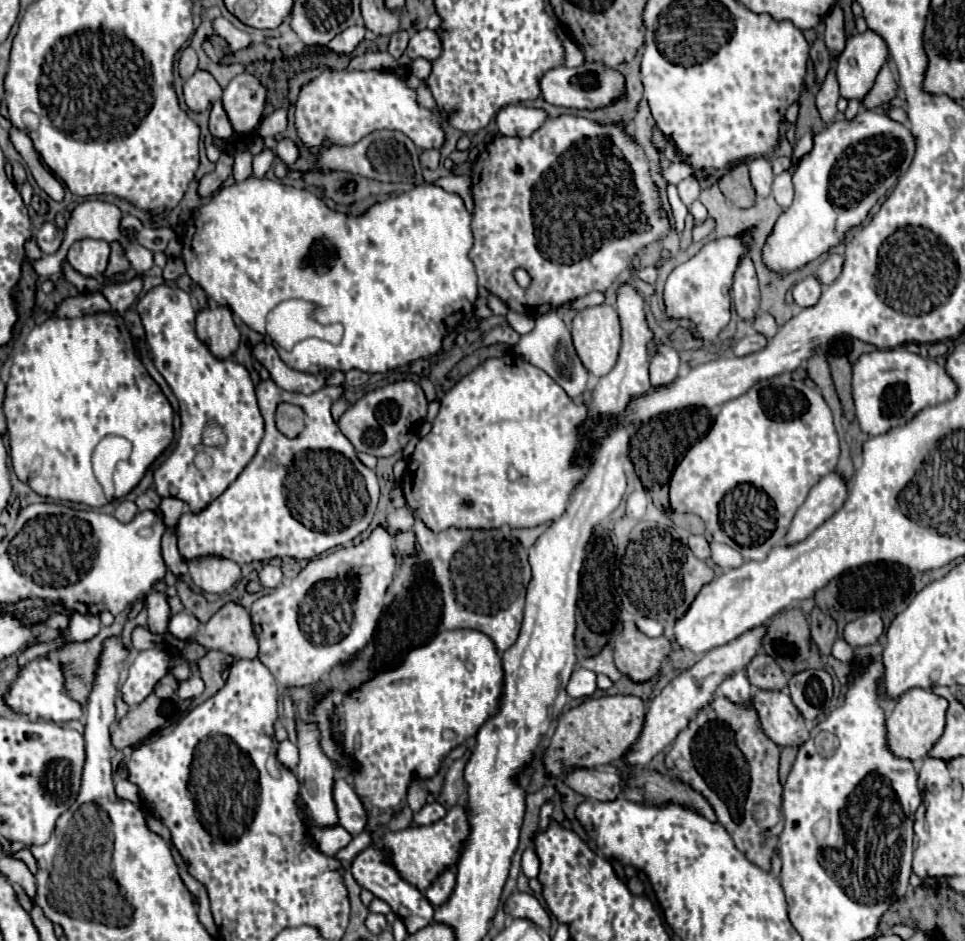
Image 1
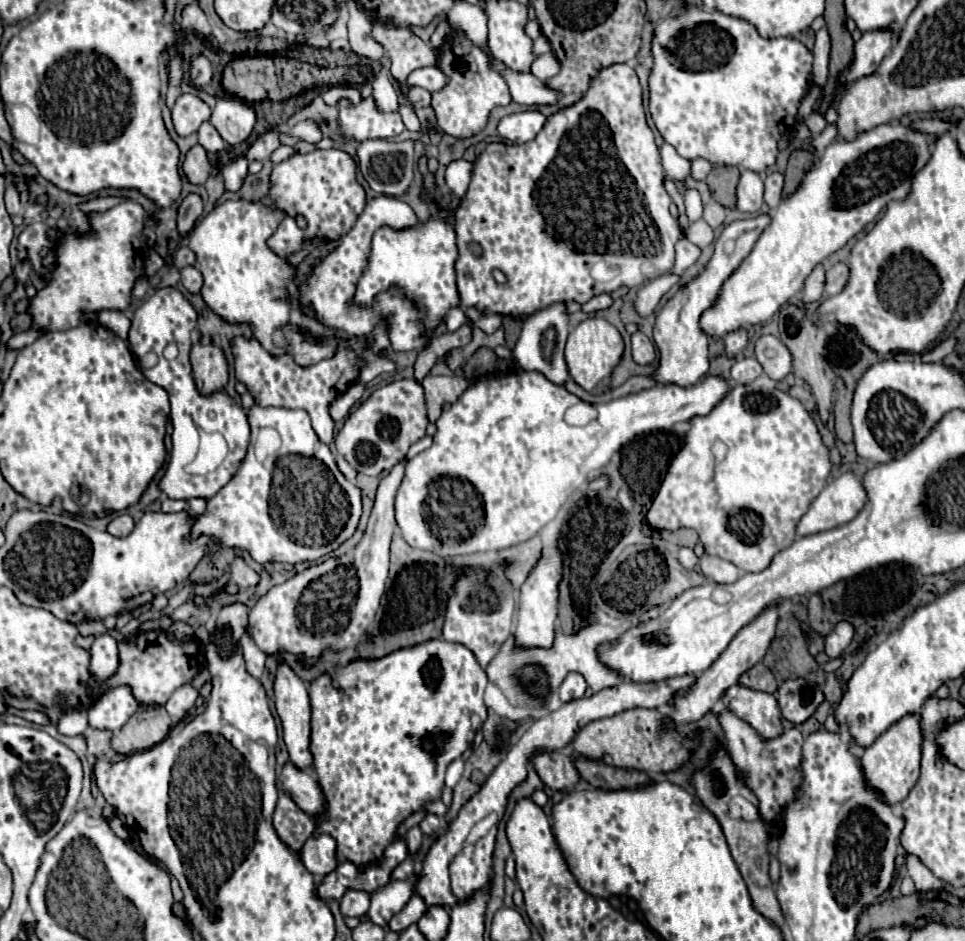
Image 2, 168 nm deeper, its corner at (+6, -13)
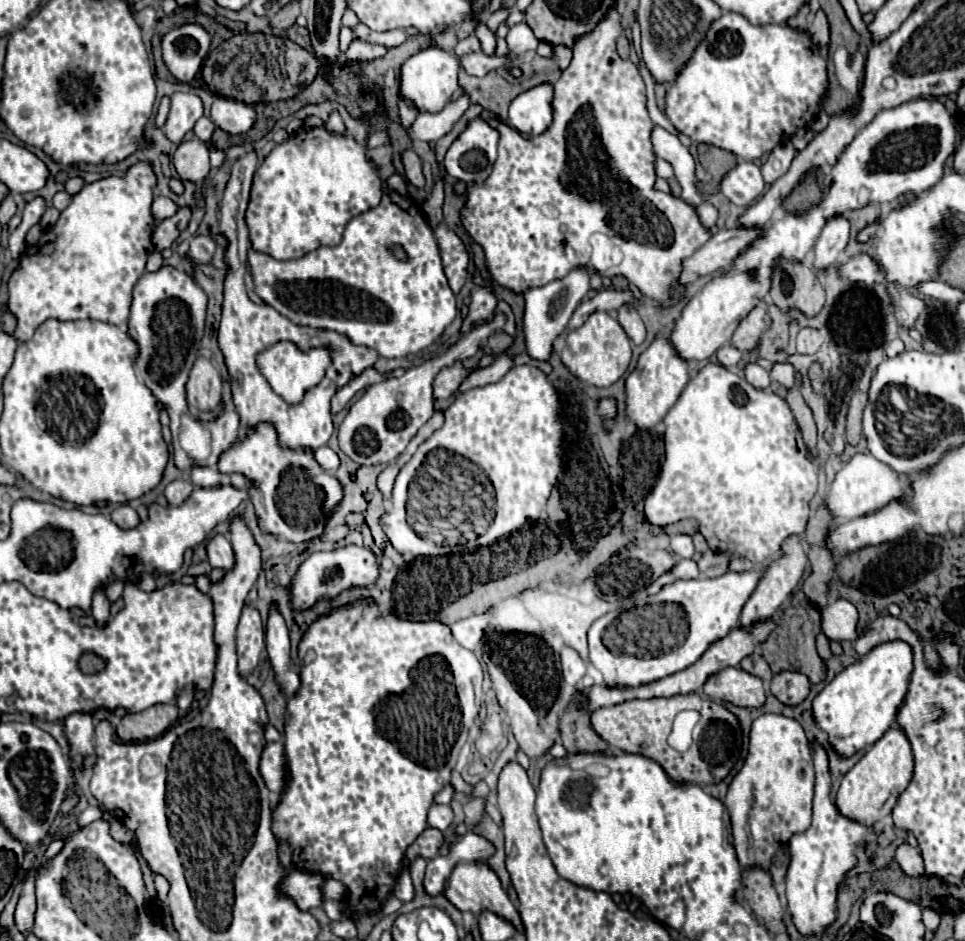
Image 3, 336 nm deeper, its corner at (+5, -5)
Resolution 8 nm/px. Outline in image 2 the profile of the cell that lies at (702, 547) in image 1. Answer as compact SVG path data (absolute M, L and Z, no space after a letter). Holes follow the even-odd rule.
M681 548L679 550L679 562L685 566L685 568L695 568L695 564L697 564L697 556L695 556L695 552L691 550L691 548Z

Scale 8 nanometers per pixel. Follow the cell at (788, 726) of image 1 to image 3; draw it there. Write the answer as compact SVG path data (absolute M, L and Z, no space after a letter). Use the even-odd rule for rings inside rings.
M724 668L724 672L716 672L716 676L704 684L704 692L712 700L732 702L736 706L758 708L766 700L762 680L742 668Z

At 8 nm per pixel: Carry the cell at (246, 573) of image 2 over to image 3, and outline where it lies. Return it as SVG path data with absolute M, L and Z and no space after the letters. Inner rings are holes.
M216 534L208 544L206 544L206 554L208 554L208 562L212 568L222 568L222 570L230 570L234 566L234 552L230 542L222 536Z

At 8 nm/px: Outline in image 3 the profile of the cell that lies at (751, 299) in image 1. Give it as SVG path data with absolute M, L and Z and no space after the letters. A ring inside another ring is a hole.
M724 344L724 346L716 352L716 356L718 356L718 362L720 362L724 368L730 368L730 366L736 366L736 364L740 362L742 352L736 350L736 348L732 348L730 344Z

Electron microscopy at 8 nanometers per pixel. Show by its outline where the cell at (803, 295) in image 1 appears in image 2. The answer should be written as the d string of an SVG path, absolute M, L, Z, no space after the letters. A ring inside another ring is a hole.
M819 264L805 280L803 286L803 304L811 304L817 302L819 298L823 298L823 286L825 286L825 272L823 266Z

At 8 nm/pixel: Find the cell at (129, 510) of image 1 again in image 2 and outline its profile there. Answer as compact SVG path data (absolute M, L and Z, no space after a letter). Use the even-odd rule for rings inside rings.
M119 514L107 526L107 532L113 536L127 536L131 530L133 530L133 518L129 514Z

